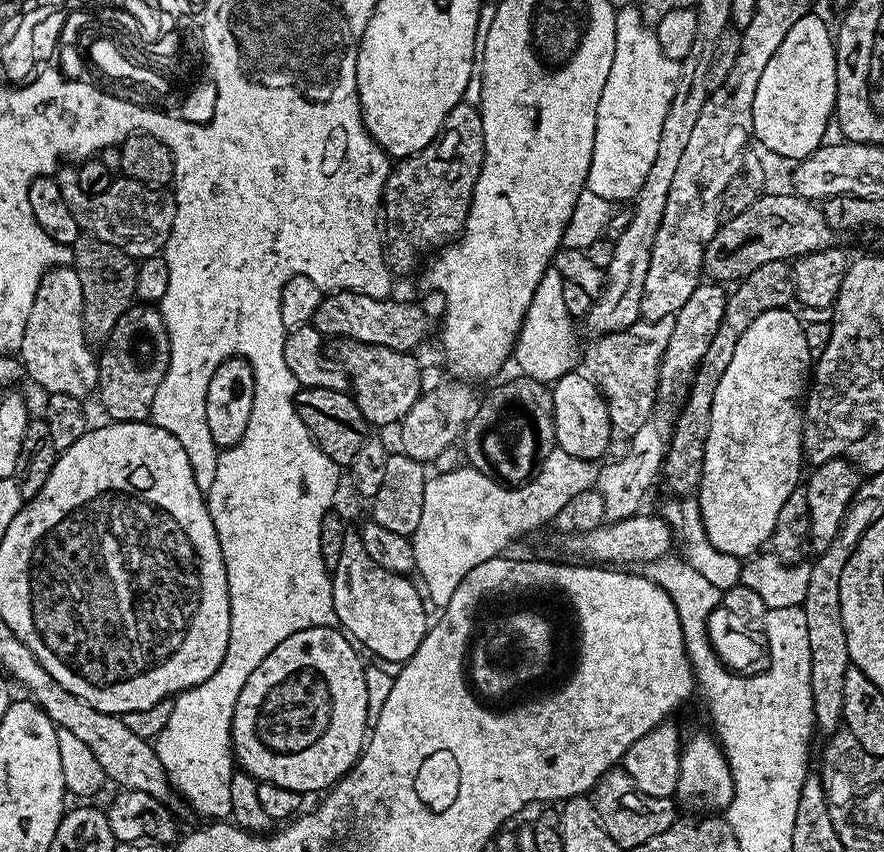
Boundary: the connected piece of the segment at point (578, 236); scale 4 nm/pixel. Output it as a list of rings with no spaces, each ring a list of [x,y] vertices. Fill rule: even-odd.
[[[621,7],[616,14],[614,62],[610,62],[610,78],[606,78],[606,86],[602,86],[602,98],[598,98],[596,111],[590,188],[597,193],[585,190],[578,194],[578,202],[574,202],[574,214],[570,214],[570,222],[566,222],[563,247],[583,250],[590,246],[590,242],[601,240],[612,220],[612,204],[608,200],[635,201],[642,190],[641,183],[646,182],[648,168],[654,166],[654,158],[658,155],[656,143],[662,138],[662,124],[666,122],[664,112],[670,110],[674,81],[679,77],[680,64],[662,54],[655,31],[644,23],[639,7]]]

